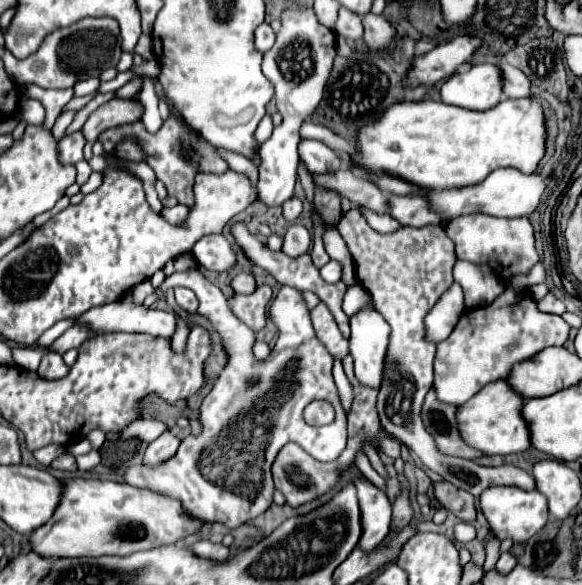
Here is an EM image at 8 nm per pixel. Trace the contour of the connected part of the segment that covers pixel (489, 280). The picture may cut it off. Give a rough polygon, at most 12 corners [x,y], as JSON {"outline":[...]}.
{"outline":[[458,260],[453,279],[466,308],[492,304],[506,288],[486,264]]}

